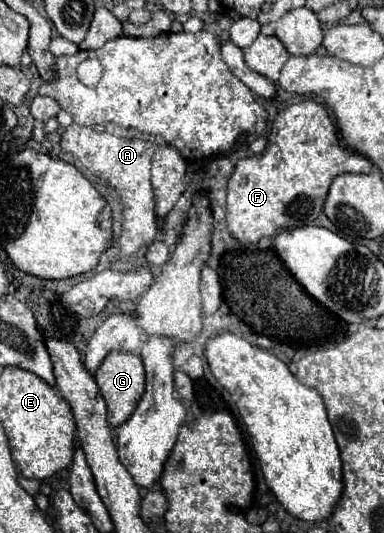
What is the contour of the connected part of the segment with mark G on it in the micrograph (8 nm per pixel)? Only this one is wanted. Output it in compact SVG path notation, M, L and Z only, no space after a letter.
M110 351L106 355L106 359L102 361L102 365L96 369L94 373L100 395L104 397L106 405L108 405L108 423L112 427L122 425L130 413L134 411L136 403L140 401L142 393L144 393L144 365L142 359L138 355L132 353L120 353L120 351Z

